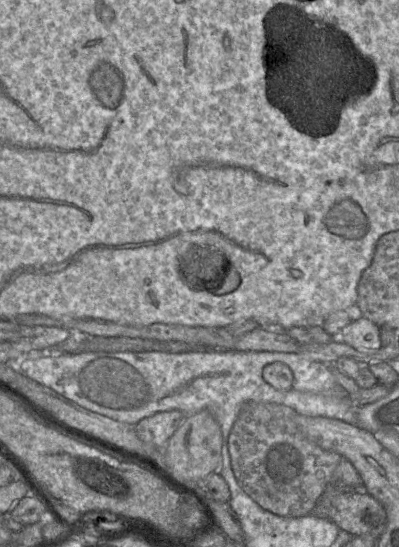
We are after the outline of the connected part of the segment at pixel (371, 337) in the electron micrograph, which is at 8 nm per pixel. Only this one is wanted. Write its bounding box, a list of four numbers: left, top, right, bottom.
[333,317,381,351]

